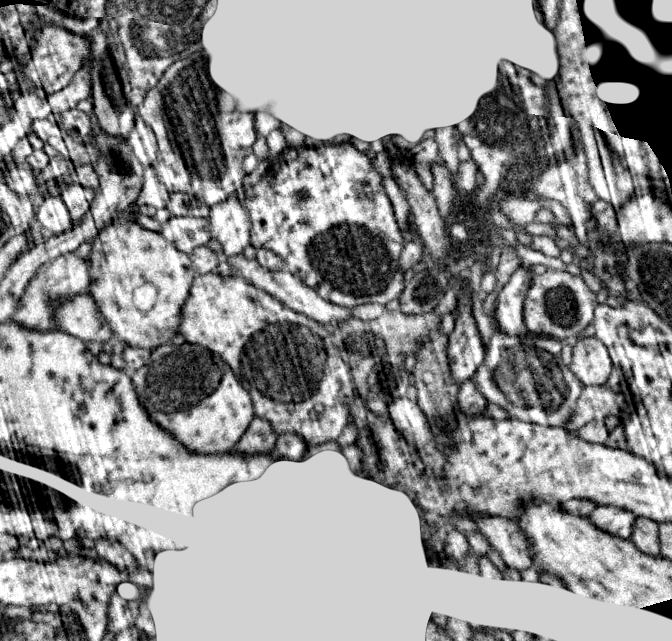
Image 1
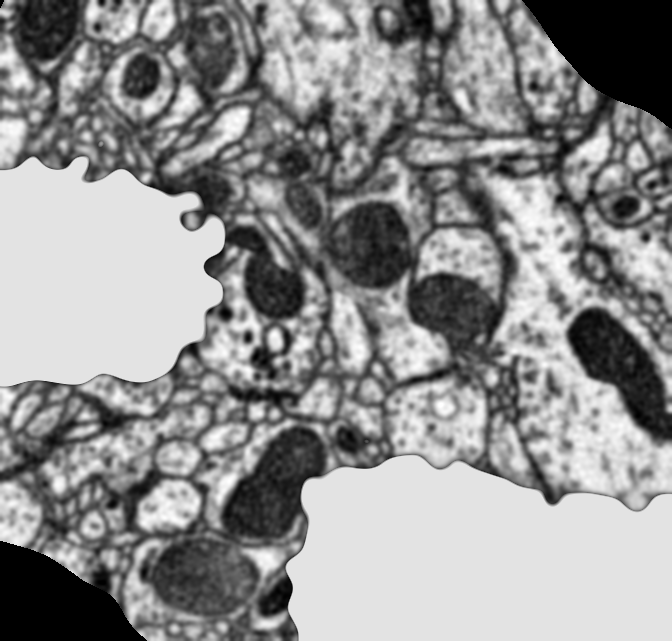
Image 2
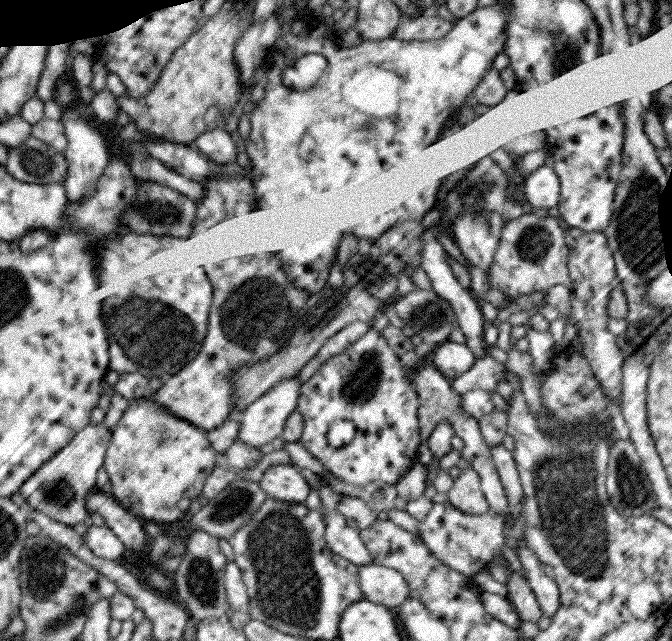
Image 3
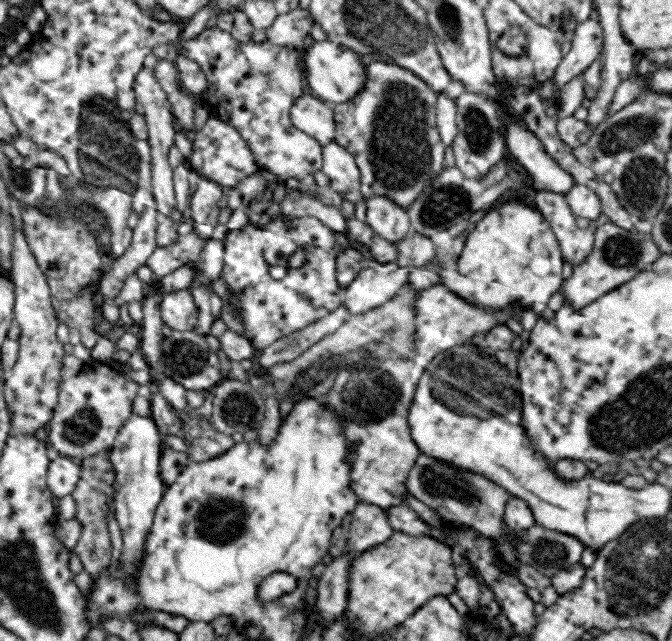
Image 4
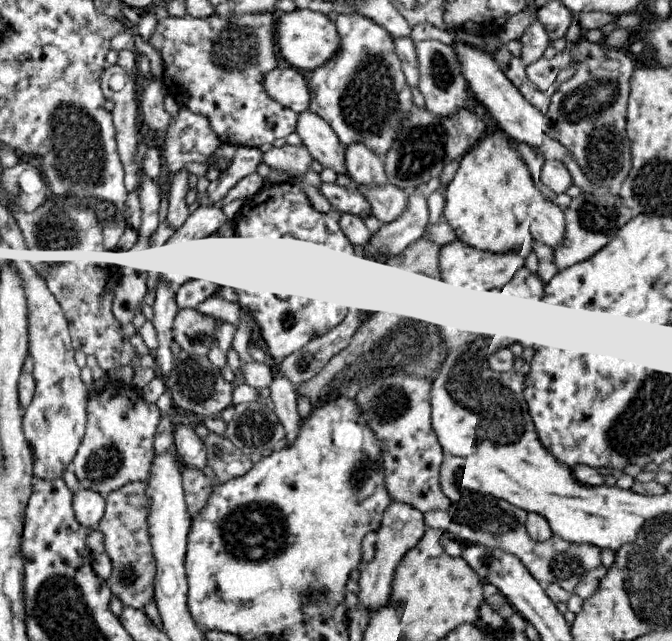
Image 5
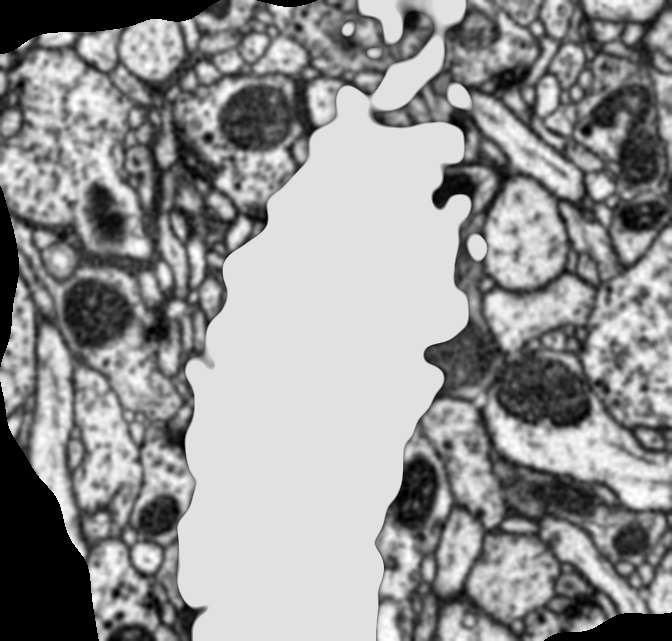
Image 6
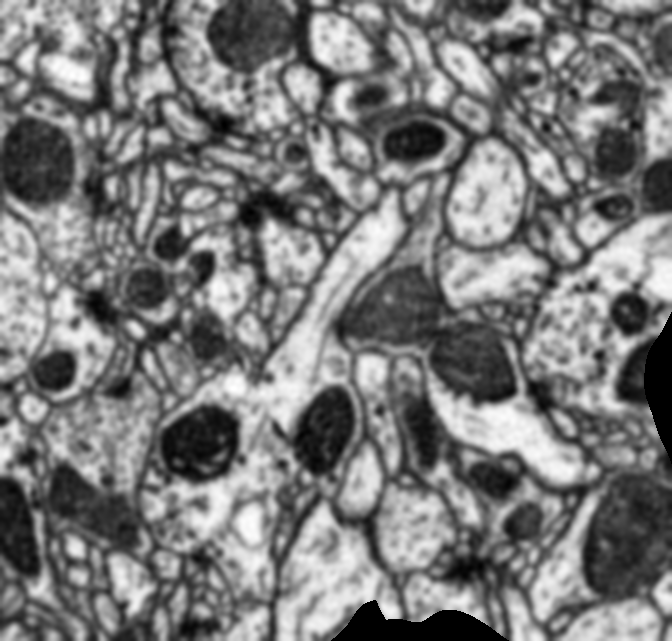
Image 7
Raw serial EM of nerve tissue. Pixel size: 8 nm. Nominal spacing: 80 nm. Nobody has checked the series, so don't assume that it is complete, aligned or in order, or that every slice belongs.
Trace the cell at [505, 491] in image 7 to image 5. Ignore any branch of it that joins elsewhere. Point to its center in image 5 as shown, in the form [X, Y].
[475, 519]

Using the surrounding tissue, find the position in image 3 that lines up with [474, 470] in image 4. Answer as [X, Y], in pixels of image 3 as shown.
[130, 234]

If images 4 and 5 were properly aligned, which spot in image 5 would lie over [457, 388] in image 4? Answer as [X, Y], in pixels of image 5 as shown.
[474, 385]

